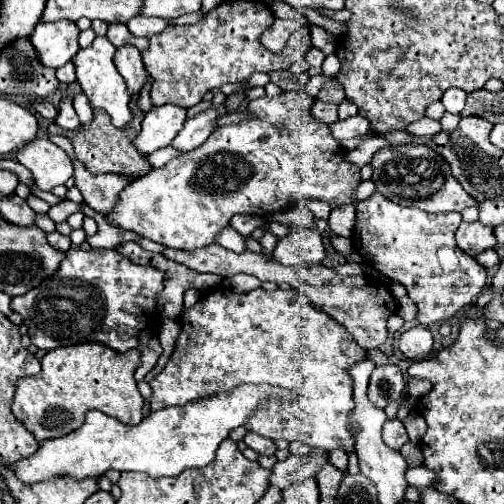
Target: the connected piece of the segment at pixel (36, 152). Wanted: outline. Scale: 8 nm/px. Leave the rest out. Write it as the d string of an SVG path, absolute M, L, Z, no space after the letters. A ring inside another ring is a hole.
M34 139L18 151L18 161L32 171L38 189L52 191L74 177L70 157L50 139Z

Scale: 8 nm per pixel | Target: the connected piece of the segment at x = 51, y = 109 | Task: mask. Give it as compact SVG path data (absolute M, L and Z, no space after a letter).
M48 101L34 103L34 109L36 109L42 117L46 117L46 119L50 119L50 121L54 121L54 119L58 117L58 109L56 109L52 103L48 103Z

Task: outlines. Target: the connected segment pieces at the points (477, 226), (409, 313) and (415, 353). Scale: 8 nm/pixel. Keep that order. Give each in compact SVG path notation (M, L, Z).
M480 221L476 223L462 223L456 231L456 243L462 251L466 251L470 257L476 257L478 253L484 253L486 249L496 247L494 239L494 229L488 225L482 225Z
M402 297L398 301L398 315L404 319L404 321L414 321L416 319L416 305L408 299L408 297Z
M414 325L400 335L400 351L414 361L424 361L434 351L432 333L424 325Z

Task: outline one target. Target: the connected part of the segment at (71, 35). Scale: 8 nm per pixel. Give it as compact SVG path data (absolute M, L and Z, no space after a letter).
M40 21L34 27L32 33L32 45L38 51L38 59L52 69L62 67L66 61L78 53L80 29L72 21L58 21L58 23L46 23Z

